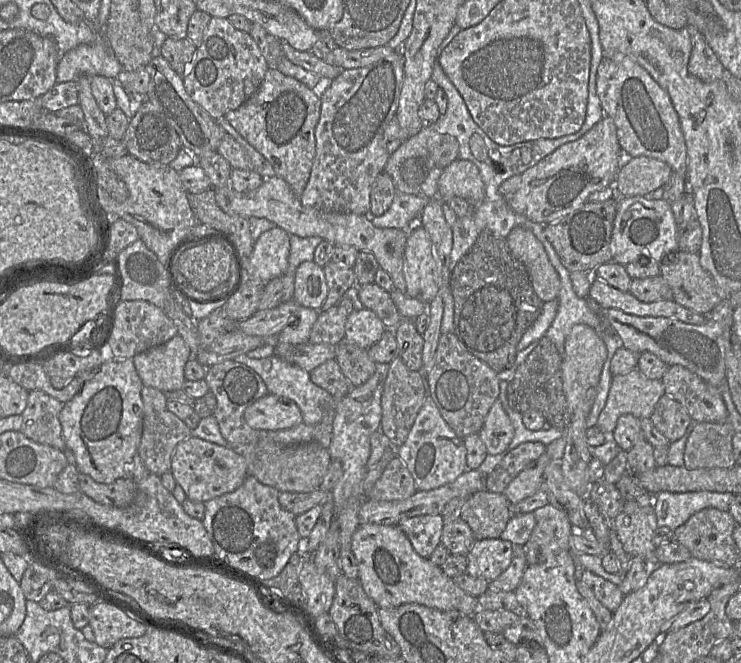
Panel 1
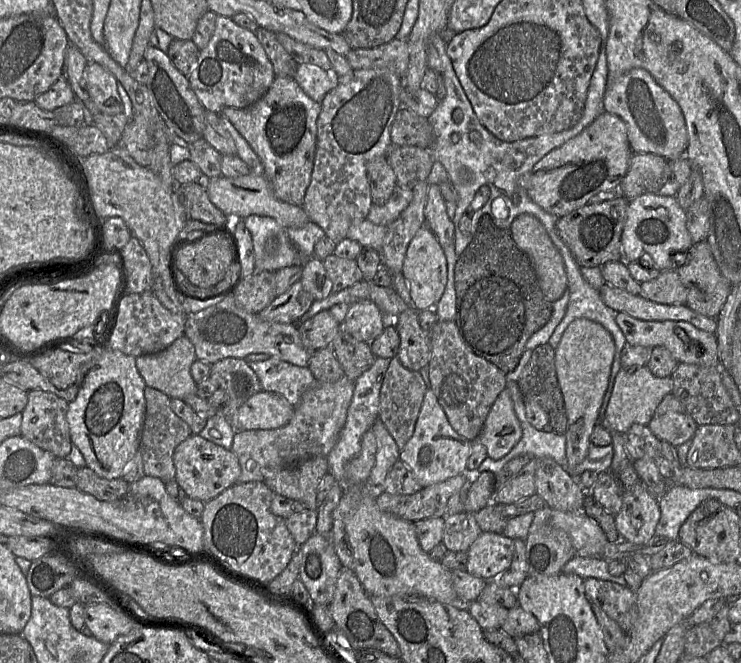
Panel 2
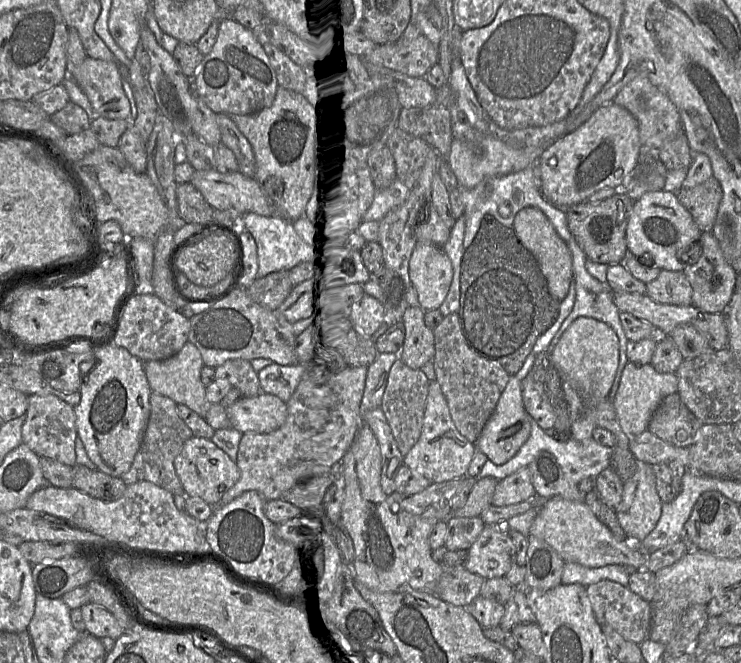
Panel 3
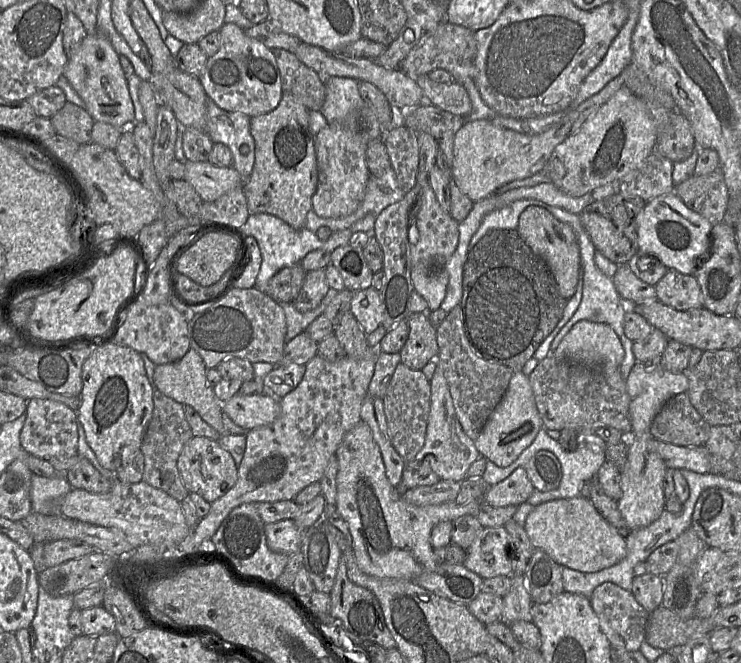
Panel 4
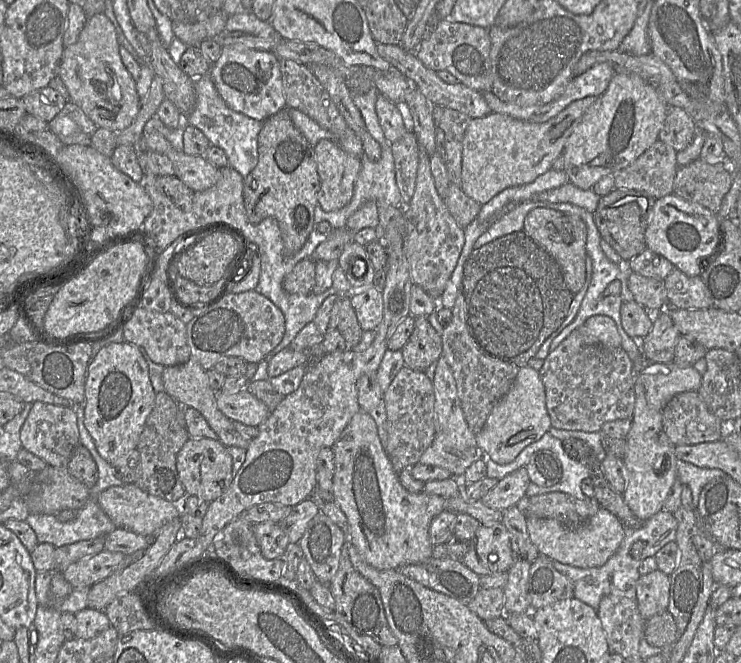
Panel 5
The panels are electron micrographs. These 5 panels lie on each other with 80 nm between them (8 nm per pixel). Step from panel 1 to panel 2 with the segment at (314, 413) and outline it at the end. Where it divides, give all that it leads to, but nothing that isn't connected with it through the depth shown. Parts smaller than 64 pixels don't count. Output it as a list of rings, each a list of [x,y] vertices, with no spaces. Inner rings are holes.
[[[276,357],[247,363],[256,373],[263,391],[281,394],[294,407],[306,390],[319,383],[308,367],[298,367]]]

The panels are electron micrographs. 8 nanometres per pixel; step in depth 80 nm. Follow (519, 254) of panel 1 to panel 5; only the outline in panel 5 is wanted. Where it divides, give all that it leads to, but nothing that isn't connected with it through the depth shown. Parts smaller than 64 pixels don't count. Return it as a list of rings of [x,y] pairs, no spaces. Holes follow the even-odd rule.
[[[537,207],[526,215],[523,231],[556,260],[567,287],[576,294],[586,279],[587,226],[584,221],[575,215],[551,208]]]

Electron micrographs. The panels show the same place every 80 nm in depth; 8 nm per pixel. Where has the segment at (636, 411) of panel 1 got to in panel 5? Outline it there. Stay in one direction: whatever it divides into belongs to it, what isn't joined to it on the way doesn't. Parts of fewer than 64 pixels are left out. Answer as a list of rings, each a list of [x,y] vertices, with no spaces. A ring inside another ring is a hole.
[[[649,363],[638,376],[643,384],[649,405],[662,410],[677,394],[698,391],[701,386],[702,375],[693,367],[679,367],[675,363]]]

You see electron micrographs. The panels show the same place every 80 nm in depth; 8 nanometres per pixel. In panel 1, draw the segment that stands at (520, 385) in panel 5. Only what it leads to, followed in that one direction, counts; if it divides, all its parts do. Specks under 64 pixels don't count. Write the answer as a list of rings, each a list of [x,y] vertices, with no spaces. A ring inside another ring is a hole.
[[[499,399],[490,408],[479,435],[491,455],[503,452],[511,443],[514,427]]]

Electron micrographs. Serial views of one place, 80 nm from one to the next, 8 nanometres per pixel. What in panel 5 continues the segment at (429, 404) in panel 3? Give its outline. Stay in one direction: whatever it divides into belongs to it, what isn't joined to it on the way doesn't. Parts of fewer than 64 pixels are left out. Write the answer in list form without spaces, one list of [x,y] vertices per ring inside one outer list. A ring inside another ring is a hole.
[[[442,355],[437,361],[432,382],[435,396],[435,438],[422,454],[418,463],[444,468],[451,473],[452,477],[461,479],[466,469],[473,462],[482,459],[485,452],[477,444],[476,435],[467,424],[458,398],[452,370]]]

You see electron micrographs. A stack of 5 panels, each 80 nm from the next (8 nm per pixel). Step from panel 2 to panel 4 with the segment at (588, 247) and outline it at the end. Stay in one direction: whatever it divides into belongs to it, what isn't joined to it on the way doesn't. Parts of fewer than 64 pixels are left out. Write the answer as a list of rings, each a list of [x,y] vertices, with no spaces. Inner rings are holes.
[[[615,192],[587,205],[579,218],[596,251],[618,265],[628,263],[638,252],[636,219],[647,202],[639,196]]]

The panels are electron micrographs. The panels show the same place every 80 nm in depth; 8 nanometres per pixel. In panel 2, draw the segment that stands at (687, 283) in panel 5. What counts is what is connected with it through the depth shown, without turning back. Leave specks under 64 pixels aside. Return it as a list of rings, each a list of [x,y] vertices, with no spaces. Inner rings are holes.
[[[674,268],[661,271],[658,277],[640,283],[639,295],[660,304],[685,304],[687,289]]]

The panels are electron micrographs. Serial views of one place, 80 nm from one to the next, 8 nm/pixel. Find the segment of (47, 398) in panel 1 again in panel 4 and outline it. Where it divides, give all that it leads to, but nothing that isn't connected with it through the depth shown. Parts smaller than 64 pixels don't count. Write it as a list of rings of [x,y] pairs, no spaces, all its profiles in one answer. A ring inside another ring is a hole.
[[[50,399],[27,400],[26,420],[20,433],[22,449],[52,464],[59,474],[64,474],[80,458],[77,453],[78,433],[76,411],[67,405]]]

